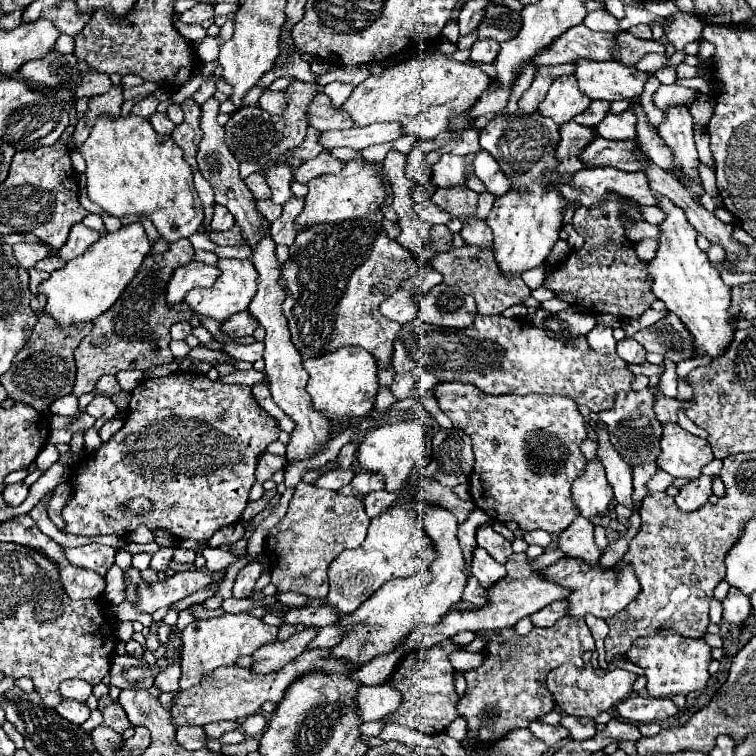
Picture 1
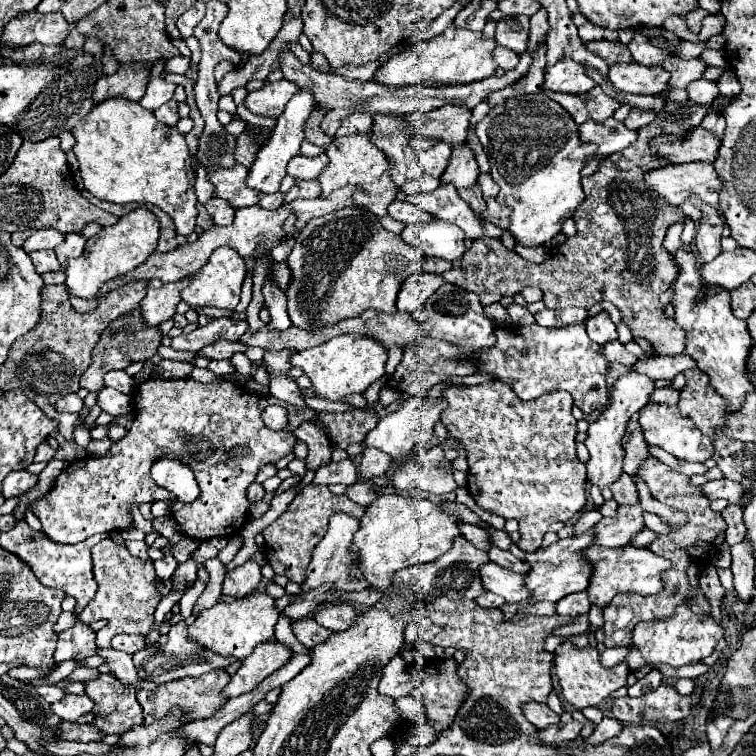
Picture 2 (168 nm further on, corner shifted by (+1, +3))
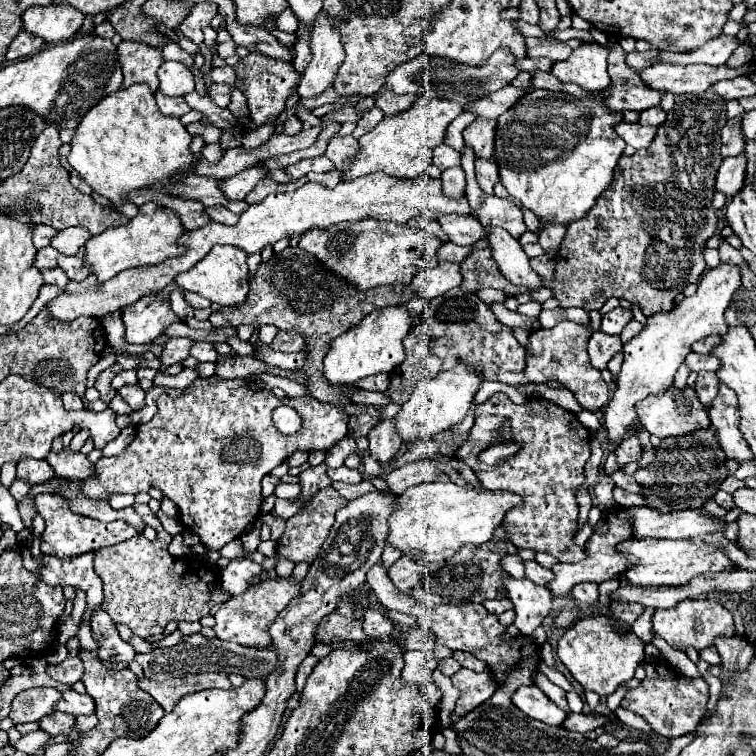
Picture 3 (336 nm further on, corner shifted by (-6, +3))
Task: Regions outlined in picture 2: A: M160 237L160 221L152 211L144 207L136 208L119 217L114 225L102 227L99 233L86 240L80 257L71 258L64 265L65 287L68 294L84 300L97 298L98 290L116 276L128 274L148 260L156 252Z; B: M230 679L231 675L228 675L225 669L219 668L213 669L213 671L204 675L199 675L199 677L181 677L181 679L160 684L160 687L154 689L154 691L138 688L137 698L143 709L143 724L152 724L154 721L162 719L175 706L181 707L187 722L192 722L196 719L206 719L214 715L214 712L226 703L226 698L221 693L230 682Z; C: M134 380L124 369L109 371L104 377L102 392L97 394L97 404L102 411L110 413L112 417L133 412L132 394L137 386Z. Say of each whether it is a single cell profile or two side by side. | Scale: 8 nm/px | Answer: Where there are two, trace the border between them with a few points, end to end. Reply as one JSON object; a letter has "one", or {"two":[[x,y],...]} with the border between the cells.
{"A":"one","B":"one","C":{"two":[[104,386],[115,388],[131,395]]}}

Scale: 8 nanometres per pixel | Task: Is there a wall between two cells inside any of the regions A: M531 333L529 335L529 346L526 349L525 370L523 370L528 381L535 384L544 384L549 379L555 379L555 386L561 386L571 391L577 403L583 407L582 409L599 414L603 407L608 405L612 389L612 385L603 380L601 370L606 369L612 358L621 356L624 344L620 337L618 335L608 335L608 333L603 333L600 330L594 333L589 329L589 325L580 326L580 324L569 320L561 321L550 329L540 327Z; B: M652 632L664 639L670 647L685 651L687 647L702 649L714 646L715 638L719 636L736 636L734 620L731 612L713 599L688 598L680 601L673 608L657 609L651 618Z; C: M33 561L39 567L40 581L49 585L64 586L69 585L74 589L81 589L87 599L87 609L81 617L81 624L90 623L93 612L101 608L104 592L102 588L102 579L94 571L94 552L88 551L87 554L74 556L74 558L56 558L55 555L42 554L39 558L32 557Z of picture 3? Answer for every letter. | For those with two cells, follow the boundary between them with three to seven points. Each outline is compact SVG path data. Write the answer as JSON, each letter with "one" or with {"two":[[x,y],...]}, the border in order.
{"A":{"two":[[593,332],[588,338],[587,353],[591,364],[600,370]]},"B":"one","C":"one"}

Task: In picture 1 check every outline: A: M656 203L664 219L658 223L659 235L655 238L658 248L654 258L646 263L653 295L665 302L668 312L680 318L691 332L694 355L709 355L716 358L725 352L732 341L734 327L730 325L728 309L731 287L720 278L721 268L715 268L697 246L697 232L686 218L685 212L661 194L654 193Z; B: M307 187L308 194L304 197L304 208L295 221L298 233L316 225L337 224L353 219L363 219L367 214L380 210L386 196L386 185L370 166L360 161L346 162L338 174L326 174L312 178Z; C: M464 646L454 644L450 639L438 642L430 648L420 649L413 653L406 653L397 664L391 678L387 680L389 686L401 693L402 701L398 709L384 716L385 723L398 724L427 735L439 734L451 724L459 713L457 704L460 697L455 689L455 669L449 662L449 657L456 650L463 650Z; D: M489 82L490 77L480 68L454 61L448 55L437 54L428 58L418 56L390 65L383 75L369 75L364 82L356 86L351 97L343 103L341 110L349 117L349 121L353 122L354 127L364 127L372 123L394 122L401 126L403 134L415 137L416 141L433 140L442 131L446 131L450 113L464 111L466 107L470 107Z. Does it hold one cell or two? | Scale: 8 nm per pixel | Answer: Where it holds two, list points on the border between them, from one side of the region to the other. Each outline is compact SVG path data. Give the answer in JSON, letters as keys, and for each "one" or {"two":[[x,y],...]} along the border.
{"A":"one","B":"one","C":"one","D":"one"}

